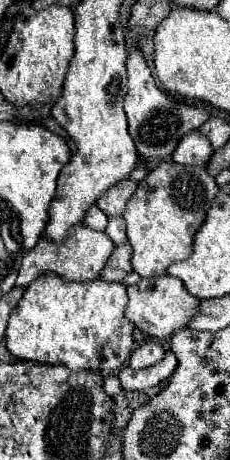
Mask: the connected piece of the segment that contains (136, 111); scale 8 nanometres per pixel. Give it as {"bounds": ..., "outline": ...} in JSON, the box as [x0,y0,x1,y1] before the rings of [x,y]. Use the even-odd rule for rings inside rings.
{"bounds":[125,49,209,159],"outline":[[[131,49],[127,57],[127,97],[125,97],[125,115],[129,121],[129,133],[133,137],[135,149],[143,157],[153,157],[153,159],[163,159],[173,153],[177,147],[179,139],[193,131],[199,129],[207,119],[209,111],[205,107],[195,107],[187,103],[177,103],[169,95],[165,95],[153,81],[151,69],[145,63],[145,57],[139,49]]]}

